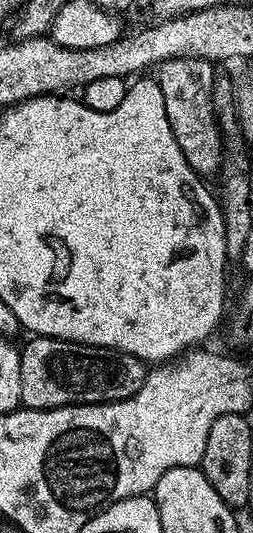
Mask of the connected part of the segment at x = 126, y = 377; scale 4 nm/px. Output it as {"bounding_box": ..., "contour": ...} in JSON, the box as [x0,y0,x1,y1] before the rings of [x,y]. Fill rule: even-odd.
{"bounding_box":[21,335,147,411],"contour":[[[46,335],[30,340],[21,347],[21,401],[30,411],[69,407],[72,403],[110,403],[126,399],[141,388],[147,374],[146,364],[122,351],[52,339]]]}

